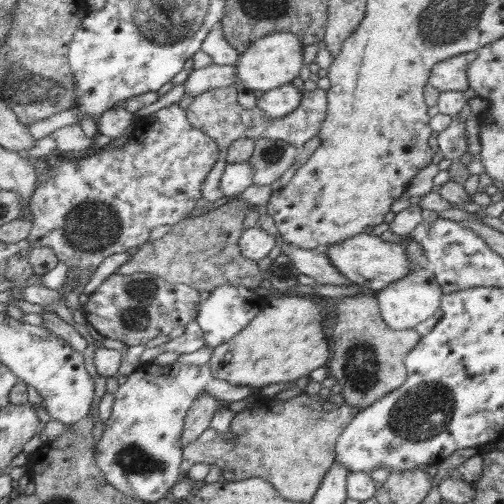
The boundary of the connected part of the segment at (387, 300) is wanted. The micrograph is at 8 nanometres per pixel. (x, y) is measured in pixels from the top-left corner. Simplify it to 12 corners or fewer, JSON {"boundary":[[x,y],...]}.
{"boundary":[[411,240],[412,272],[374,293],[382,321],[415,329],[443,295],[430,260]]}

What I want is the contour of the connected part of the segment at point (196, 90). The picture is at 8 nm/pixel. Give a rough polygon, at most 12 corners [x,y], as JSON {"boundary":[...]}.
{"boundary":[[230,65],[192,68],[183,82],[194,98],[207,90],[239,88],[236,68]]}

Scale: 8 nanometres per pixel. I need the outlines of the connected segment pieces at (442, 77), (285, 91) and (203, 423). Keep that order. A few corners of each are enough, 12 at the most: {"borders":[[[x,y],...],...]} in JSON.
{"borders":[[[478,51],[437,62],[428,83],[439,91],[468,90]],[[292,83],[264,91],[256,105],[270,117],[296,110],[302,92]],[[200,394],[190,405],[180,435],[182,447],[210,426],[218,399]]]}

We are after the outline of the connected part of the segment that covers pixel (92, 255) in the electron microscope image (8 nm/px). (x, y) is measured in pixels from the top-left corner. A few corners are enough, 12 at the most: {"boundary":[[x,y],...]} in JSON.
{"boundary":[[178,104],[40,178],[27,242],[74,270],[186,219],[218,157]]}

